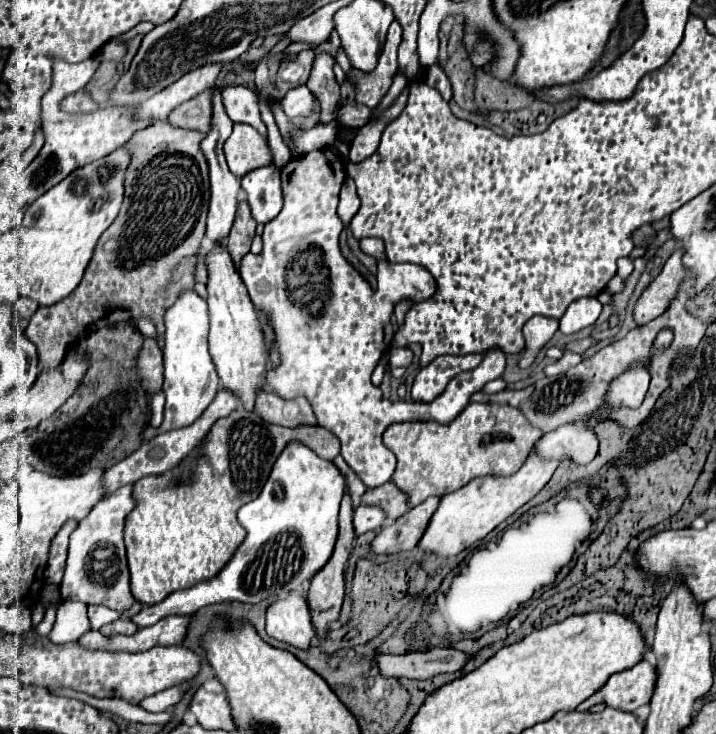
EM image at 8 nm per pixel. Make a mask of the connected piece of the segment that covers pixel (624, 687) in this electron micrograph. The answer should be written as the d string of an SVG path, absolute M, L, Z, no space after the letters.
M639 661L639 665L633 665L631 669L619 671L607 679L607 685L599 689L599 693L591 695L587 701L583 701L577 709L587 711L593 705L607 705L621 711L635 711L637 707L649 703L653 695L657 673L655 663Z

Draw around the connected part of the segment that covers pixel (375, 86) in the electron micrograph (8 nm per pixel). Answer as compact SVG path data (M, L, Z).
M397 21L391 23L389 33L387 33L387 41L383 45L383 53L379 57L377 67L371 73L363 73L355 67L351 67L349 75L349 83L355 87L355 103L367 105L369 109L377 107L377 103L381 101L381 97L387 93L387 89L391 87L391 81L397 73L397 49L401 43L401 25Z

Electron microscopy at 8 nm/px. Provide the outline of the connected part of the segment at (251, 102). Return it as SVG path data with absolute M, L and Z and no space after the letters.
M229 85L223 93L225 93L225 111L227 111L227 115L231 115L235 121L249 123L263 137L267 137L267 127L259 117L257 95L251 89L243 87L243 85Z

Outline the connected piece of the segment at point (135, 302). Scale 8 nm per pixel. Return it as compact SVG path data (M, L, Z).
M211 91L193 97L191 101L179 105L167 119L169 123L153 123L147 129L141 129L127 141L123 147L131 155L131 163L125 171L125 195L123 205L115 221L107 227L107 231L99 237L95 245L95 253L85 269L83 281L77 285L75 293L67 295L63 301L51 307L39 307L31 317L25 337L35 343L39 355L39 369L55 369L59 361L63 361L69 347L75 345L81 335L95 331L99 325L111 327L117 323L133 323L147 317L153 321L159 335L163 335L163 315L173 305L175 297L183 289L193 287L193 267L197 263L197 249L205 235L205 217L209 203L209 175L207 163L199 149L201 133L207 133L211 123Z

